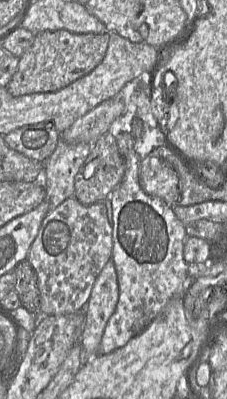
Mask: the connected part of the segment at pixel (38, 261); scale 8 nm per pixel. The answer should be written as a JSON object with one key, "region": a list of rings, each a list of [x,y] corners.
{"region":[[[70,197],[51,209],[30,246],[27,260],[34,268],[44,315],[64,315],[84,310],[101,270],[112,259],[113,228],[104,202],[84,205]]]}

